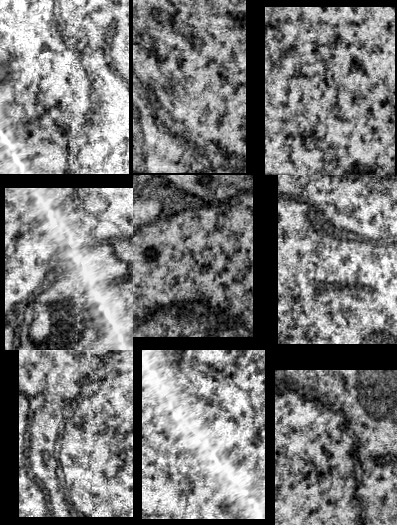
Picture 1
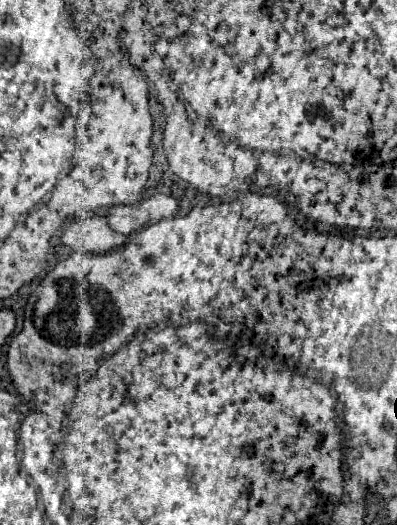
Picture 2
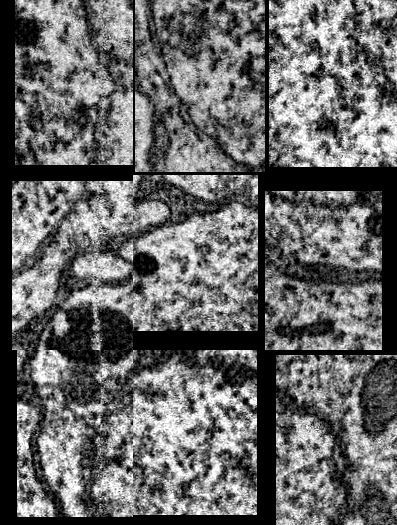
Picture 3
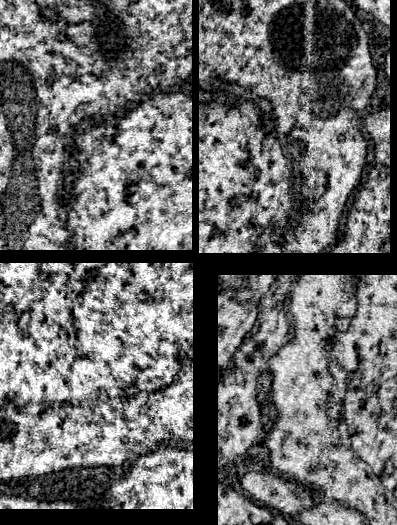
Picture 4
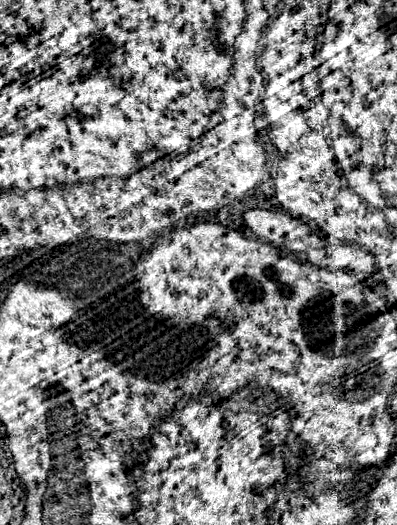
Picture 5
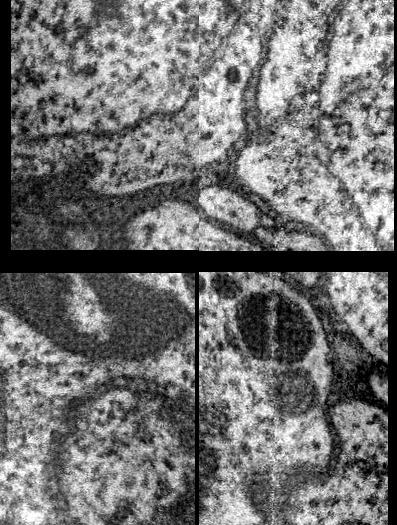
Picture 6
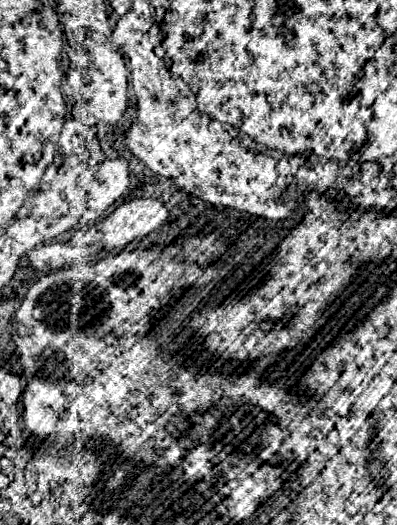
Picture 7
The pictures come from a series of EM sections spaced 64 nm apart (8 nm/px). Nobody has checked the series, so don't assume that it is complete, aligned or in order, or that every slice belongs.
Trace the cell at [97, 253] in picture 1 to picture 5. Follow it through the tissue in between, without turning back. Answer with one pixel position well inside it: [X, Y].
[336, 256]

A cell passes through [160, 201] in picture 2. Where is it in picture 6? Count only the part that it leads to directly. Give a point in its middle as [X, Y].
[219, 204]

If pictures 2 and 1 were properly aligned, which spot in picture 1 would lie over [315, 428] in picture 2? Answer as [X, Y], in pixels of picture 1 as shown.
[323, 465]

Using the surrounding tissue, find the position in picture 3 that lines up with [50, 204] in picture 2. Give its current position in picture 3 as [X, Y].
[66, 233]

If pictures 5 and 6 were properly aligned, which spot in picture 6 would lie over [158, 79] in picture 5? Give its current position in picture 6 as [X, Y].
[169, 36]

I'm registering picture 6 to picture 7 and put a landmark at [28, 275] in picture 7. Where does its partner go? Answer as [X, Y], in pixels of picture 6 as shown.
[321, 303]

